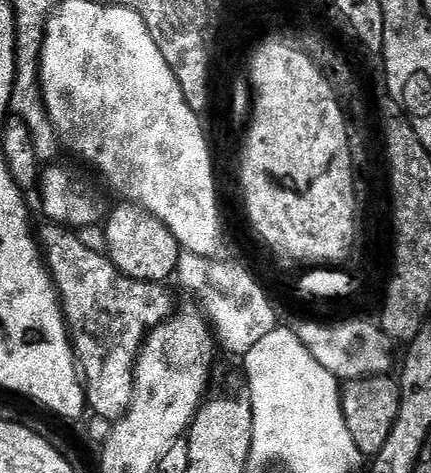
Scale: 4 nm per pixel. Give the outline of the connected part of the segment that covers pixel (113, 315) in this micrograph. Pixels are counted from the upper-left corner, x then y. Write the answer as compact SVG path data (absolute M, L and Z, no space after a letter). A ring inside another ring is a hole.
M59 223L46 224L38 228L37 239L59 293L64 321L69 331L77 331L79 343L89 341L89 333L93 337L93 325L97 325L97 335L101 329L105 331L109 325L115 325L113 321L123 321L123 325L115 325L115 337L119 337L119 329L127 337L145 337L148 331L172 316L171 293L166 284L134 281L119 273L106 255L86 250L74 230Z

